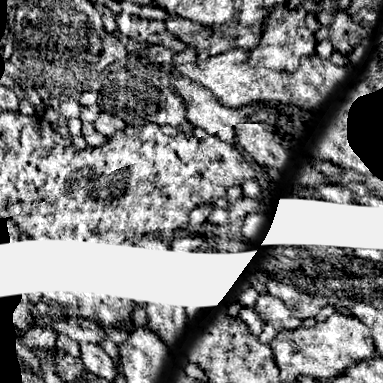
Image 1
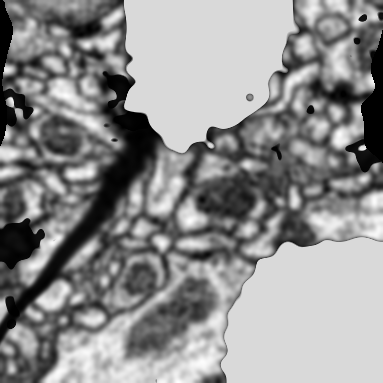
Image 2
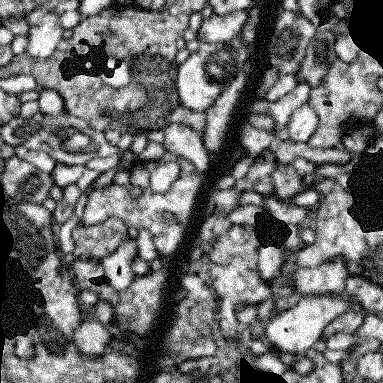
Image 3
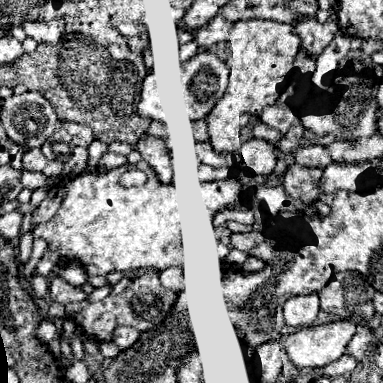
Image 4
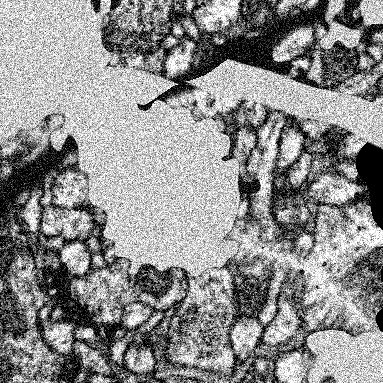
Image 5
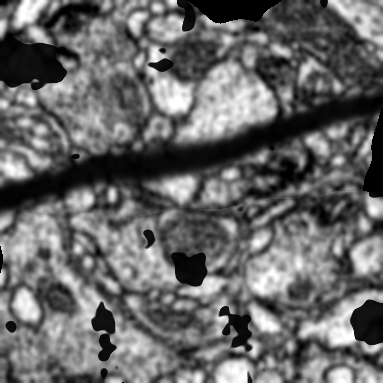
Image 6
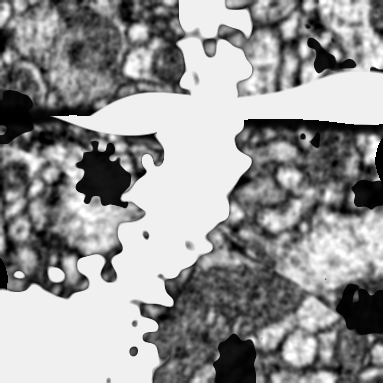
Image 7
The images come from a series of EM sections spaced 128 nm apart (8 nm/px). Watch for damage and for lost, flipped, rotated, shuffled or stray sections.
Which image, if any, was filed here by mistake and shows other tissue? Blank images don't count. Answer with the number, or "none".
1

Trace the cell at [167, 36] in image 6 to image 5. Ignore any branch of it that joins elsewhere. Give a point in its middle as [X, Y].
[222, 13]

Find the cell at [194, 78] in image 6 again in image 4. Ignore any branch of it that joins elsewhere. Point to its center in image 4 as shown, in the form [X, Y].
[192, 89]

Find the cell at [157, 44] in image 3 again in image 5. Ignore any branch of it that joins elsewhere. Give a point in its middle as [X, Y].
[136, 25]

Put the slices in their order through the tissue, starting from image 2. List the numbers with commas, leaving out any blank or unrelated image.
2, 7, 4, 5, 3, 6

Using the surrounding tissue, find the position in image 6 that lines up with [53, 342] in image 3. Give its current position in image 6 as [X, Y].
[49, 294]

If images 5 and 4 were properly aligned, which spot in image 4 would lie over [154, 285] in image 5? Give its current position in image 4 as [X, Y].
[154, 307]

